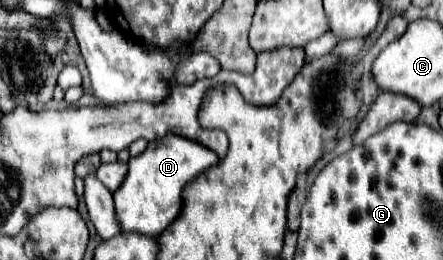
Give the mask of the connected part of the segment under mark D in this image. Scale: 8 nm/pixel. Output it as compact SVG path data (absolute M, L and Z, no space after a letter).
M175 134L161 138L157 144L151 144L141 156L131 158L127 178L113 194L117 204L117 220L123 226L121 230L159 236L179 216L183 208L183 188L217 162L219 158L213 150Z

